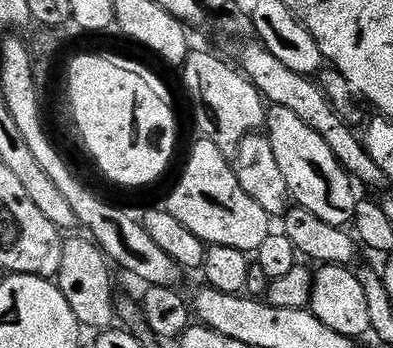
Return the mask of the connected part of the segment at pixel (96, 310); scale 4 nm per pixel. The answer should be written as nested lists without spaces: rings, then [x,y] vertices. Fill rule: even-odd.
[[[86,237],[83,239],[67,238],[63,242],[62,248],[64,249],[64,261],[60,261],[56,282],[58,288],[64,293],[64,301],[68,301],[68,305],[72,305],[72,313],[76,313],[78,322],[83,328],[113,328],[116,323],[114,314],[116,279],[112,271],[110,275],[111,264],[108,262],[106,252],[97,243]]]

